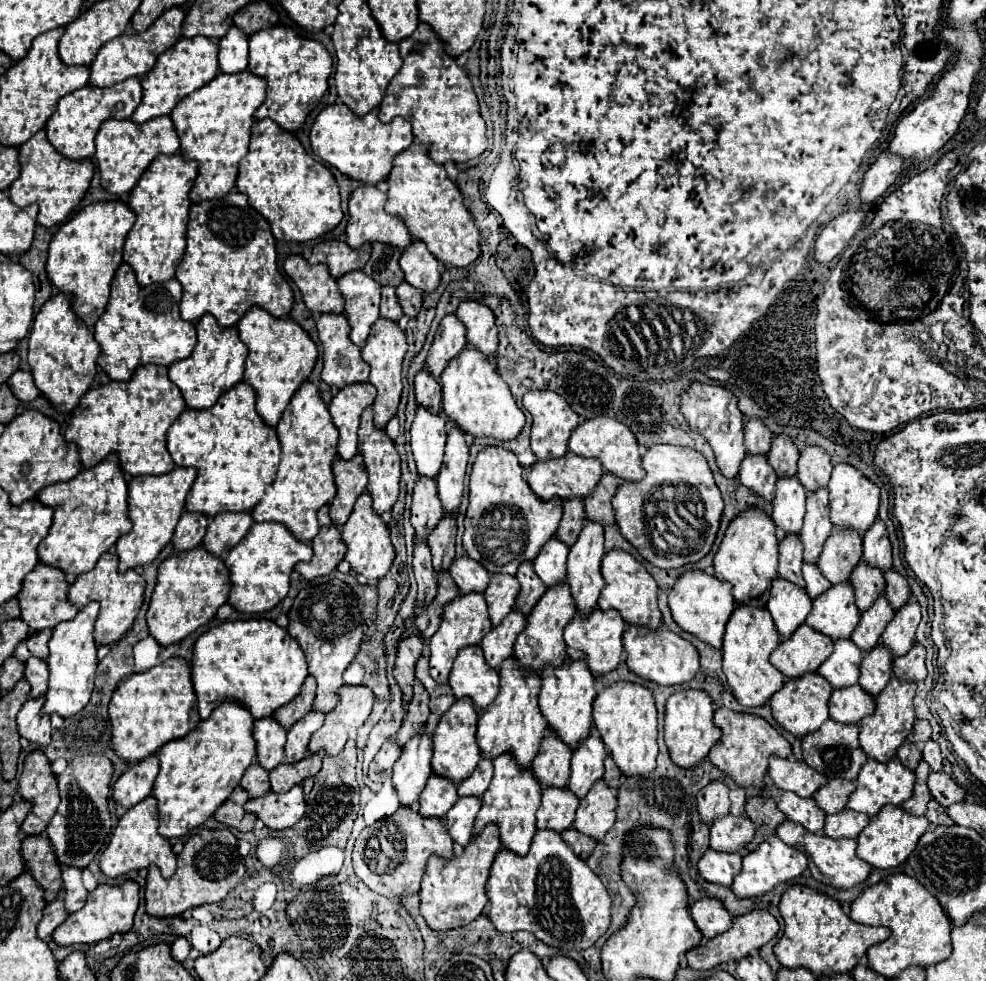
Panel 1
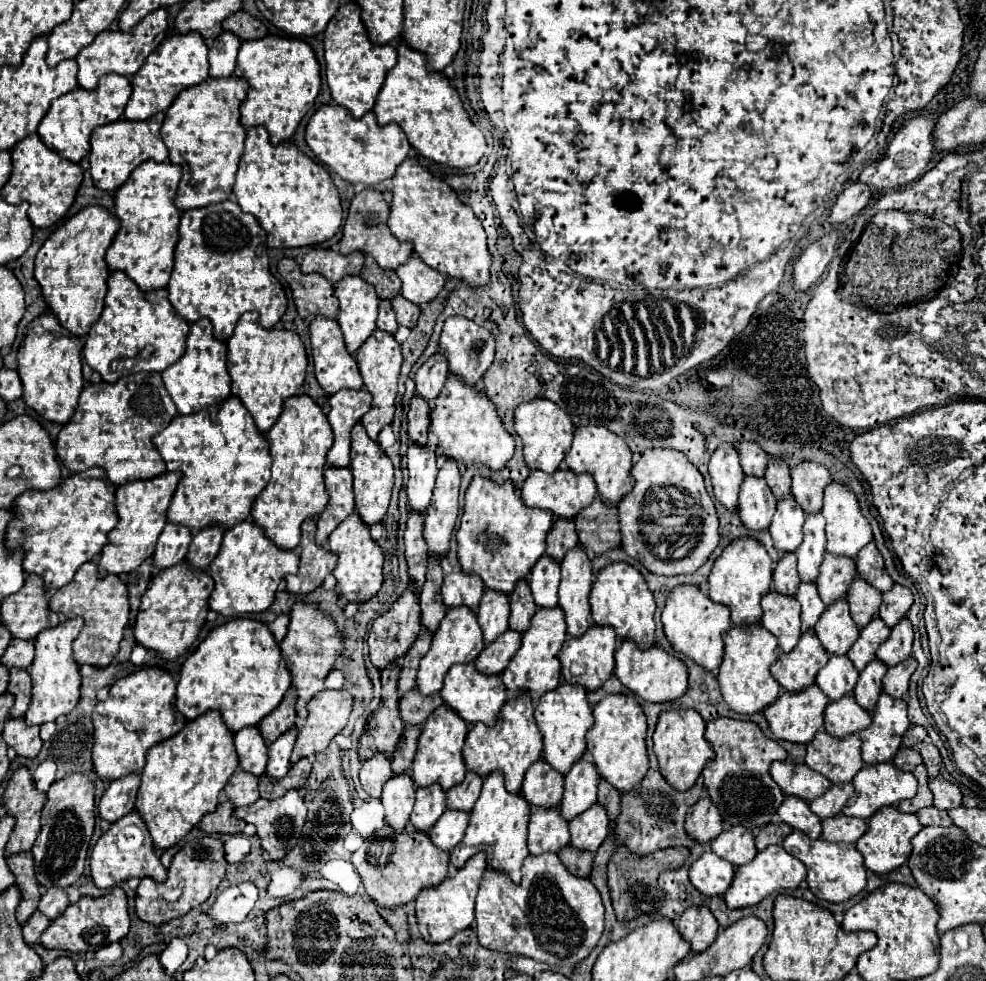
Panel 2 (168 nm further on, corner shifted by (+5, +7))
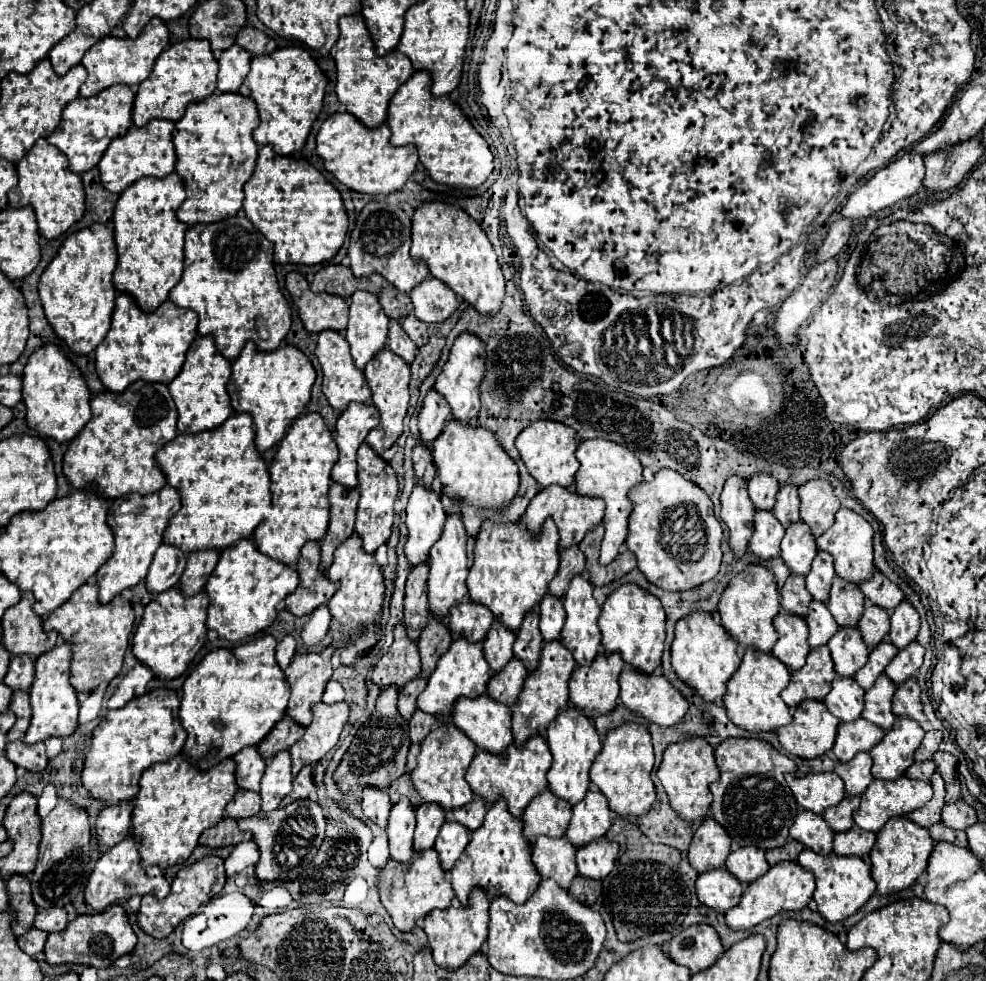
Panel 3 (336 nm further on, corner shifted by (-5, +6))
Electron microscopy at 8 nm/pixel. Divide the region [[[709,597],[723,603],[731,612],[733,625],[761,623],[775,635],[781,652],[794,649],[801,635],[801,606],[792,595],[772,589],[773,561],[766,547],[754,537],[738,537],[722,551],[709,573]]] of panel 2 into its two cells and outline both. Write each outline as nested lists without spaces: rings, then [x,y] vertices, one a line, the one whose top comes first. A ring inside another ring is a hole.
[[[738,537],[722,551],[709,573],[709,597],[715,603],[723,603],[731,612],[733,625],[759,623],[762,617],[761,600],[772,590],[773,561],[766,547],[754,537]]]
[[[776,590],[768,591],[761,600],[762,617],[759,623],[775,635],[778,648],[781,652],[789,652],[794,649],[801,635],[801,606],[792,595],[783,595]]]

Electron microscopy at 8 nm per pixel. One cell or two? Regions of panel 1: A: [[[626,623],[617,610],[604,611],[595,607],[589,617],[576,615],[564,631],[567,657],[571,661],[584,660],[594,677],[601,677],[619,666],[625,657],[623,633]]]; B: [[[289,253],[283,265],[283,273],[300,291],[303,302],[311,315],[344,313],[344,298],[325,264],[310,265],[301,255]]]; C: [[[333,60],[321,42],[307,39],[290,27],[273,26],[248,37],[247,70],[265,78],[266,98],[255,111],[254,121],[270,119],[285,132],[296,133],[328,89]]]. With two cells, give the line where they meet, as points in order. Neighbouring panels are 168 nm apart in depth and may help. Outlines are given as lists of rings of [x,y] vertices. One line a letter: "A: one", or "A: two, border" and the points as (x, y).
A: one
B: one
C: one

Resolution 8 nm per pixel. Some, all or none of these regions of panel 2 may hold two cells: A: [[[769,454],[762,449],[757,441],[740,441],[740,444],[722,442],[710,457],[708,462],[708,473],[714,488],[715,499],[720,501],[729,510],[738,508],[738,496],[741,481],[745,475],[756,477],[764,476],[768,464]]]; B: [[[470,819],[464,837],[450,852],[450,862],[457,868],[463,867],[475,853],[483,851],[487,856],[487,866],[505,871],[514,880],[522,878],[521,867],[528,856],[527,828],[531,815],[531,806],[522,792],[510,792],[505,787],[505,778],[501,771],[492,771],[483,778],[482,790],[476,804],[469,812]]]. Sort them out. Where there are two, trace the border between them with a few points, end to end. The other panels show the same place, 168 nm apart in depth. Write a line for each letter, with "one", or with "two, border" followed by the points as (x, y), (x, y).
A: two, border (737, 446), (739, 464), (745, 474)
B: one

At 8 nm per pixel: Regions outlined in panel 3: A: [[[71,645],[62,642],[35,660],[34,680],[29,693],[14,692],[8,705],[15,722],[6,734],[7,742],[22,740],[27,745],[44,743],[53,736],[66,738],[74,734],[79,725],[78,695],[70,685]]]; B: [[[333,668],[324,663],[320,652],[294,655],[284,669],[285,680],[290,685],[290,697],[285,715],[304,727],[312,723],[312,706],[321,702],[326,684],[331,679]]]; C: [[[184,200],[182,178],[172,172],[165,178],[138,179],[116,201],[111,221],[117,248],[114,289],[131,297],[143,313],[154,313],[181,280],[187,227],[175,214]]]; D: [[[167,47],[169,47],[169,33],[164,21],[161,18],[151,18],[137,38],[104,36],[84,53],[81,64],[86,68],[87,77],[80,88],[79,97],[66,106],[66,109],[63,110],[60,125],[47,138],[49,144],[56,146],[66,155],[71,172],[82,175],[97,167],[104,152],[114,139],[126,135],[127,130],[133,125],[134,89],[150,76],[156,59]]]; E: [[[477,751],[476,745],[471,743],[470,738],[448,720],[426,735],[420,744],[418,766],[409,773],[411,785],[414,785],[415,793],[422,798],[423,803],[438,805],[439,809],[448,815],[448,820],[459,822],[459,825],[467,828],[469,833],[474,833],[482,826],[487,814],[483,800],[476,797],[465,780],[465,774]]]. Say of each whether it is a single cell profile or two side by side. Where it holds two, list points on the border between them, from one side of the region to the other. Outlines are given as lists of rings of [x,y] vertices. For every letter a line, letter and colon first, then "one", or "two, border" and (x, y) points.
A: two, border (29, 693), (28, 700), (31, 718), (27, 730), (20, 738)
B: one
C: one
D: two, border (134, 88), (125, 83), (115, 83), (89, 97), (79, 97)
E: two, border (476, 797), (464, 806), (455, 809), (448, 816)

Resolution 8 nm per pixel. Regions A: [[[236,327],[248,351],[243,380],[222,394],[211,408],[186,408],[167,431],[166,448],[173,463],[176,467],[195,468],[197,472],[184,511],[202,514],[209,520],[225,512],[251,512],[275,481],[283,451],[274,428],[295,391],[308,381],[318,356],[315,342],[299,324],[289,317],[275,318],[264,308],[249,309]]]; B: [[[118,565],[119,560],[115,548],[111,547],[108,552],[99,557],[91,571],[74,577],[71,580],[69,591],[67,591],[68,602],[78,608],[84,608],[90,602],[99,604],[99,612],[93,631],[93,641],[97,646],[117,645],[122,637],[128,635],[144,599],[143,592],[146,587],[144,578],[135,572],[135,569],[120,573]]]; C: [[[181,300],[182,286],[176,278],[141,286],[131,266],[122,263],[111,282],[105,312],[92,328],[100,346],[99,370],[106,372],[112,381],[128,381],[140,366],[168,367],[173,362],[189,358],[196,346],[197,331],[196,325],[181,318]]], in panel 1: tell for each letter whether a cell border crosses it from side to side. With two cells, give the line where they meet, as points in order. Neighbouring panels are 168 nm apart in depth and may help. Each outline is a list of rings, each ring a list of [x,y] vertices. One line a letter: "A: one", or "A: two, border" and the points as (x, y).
A: two, border (242, 381), (254, 392), (256, 413), (273, 428)
B: one
C: one

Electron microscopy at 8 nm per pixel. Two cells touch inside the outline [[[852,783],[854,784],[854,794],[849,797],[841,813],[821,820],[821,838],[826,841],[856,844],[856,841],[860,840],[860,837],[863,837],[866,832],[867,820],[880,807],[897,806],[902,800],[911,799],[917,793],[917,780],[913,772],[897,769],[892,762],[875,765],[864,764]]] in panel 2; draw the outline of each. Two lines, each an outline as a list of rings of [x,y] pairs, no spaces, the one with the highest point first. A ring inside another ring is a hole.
[[[892,762],[875,765],[864,764],[852,783],[854,784],[854,794],[849,797],[841,812],[849,817],[862,817],[867,820],[880,807],[897,806],[902,800],[911,799],[917,793],[917,780],[913,772],[897,769]]]
[[[840,813],[834,817],[821,820],[821,838],[826,841],[843,841],[848,844],[856,844],[863,837],[867,829],[867,819],[862,817],[849,817]]]

